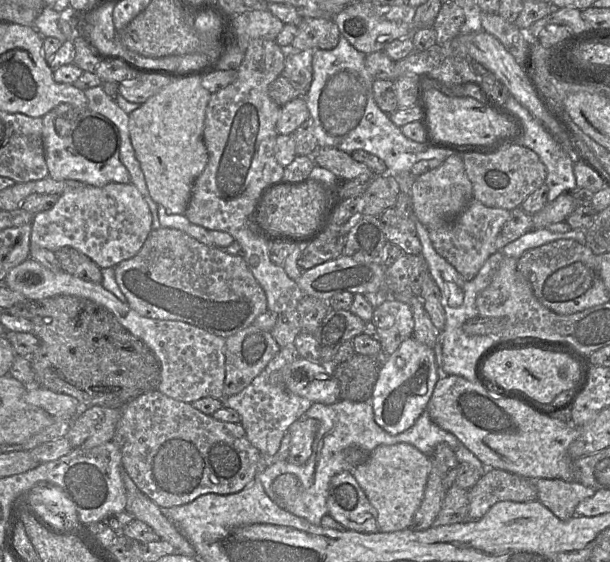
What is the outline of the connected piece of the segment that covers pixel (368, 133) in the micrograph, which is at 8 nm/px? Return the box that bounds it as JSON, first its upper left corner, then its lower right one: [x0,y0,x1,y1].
[302,34,462,174]

